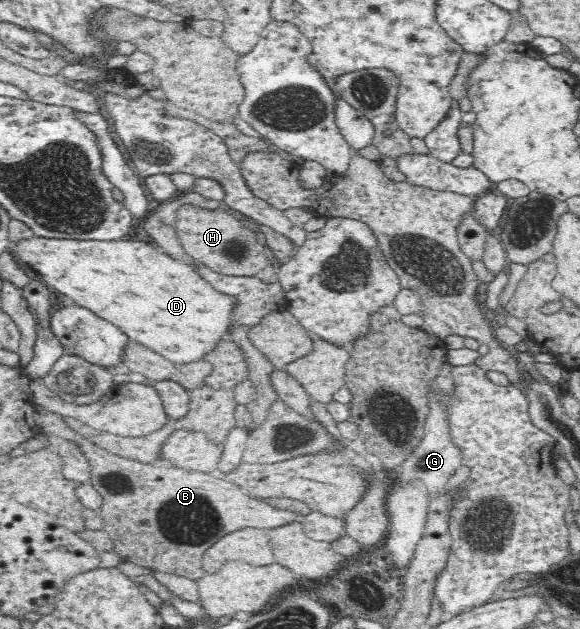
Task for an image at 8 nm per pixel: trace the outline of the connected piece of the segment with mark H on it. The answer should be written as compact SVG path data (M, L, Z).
M181 206L177 212L177 237L185 253L195 262L227 276L255 277L265 271L271 262L263 254L263 246L257 244L256 229L241 226L237 218L227 212L211 212L195 206Z

